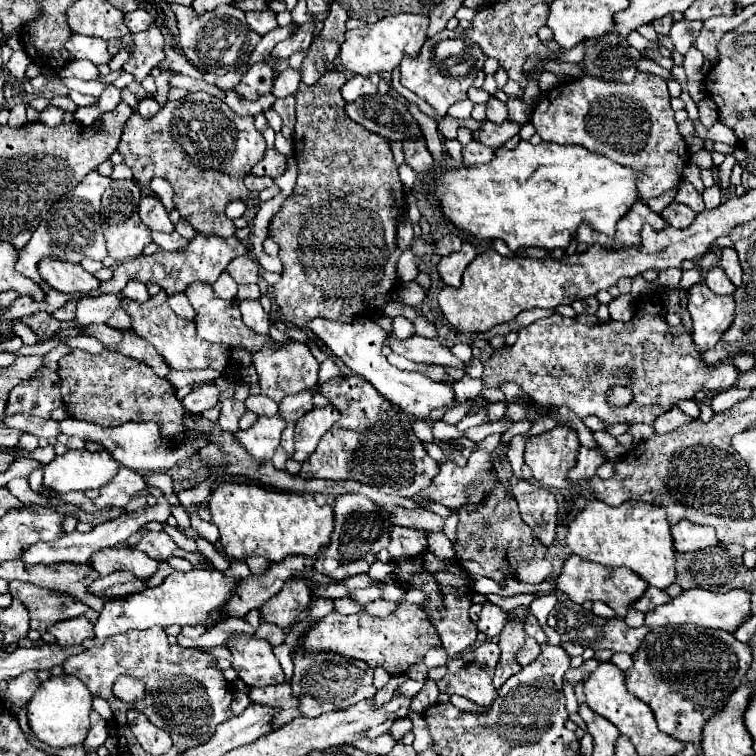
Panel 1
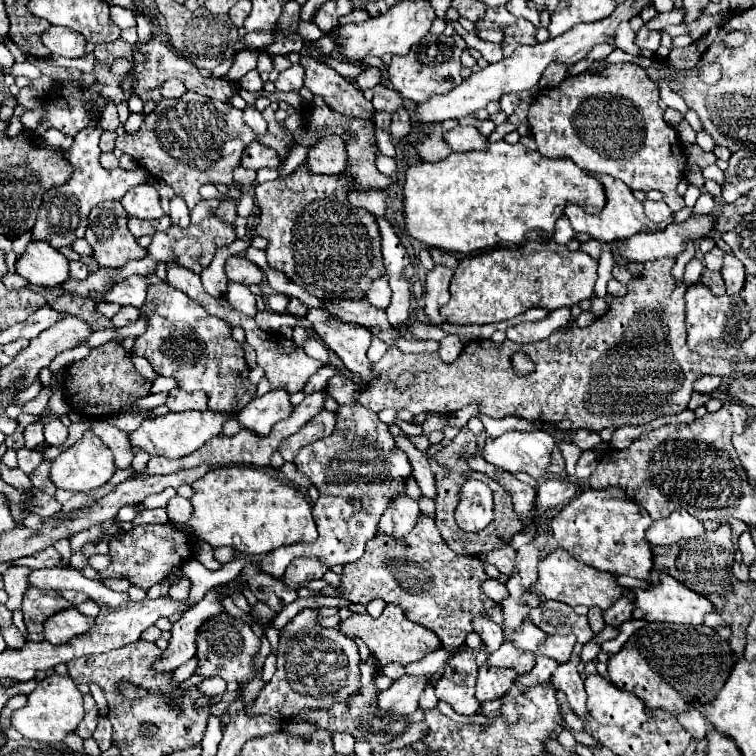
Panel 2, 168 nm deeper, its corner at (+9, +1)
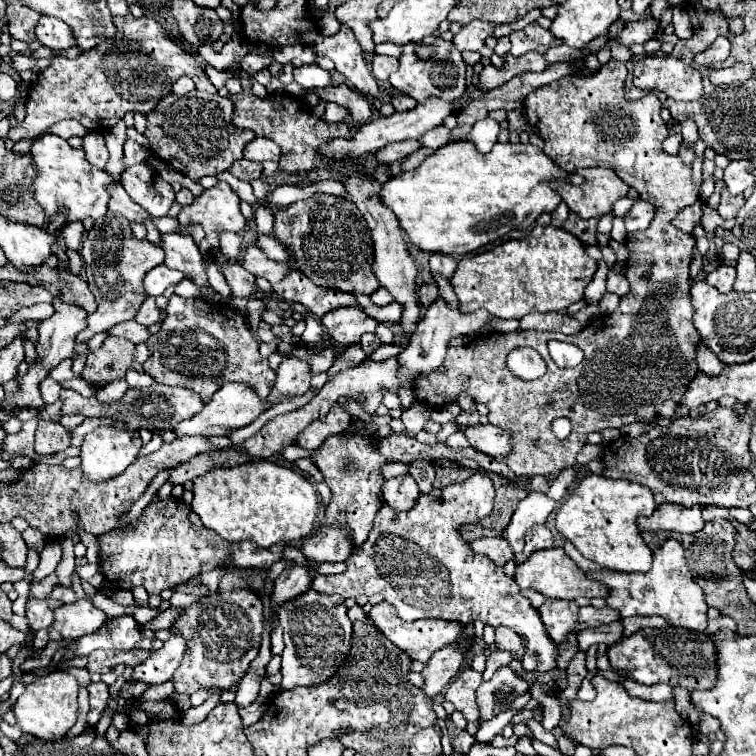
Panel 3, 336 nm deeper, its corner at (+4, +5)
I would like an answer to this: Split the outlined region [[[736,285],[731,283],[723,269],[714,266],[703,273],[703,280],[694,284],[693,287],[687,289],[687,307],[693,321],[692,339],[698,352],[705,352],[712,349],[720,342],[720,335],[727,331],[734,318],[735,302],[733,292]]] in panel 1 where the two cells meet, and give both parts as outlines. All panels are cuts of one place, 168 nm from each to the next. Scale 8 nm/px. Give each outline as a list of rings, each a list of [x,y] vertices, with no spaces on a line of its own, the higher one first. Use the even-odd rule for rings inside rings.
[[[714,266],[703,273],[703,280],[709,287],[712,293],[717,295],[732,295],[735,291],[736,285],[731,283],[723,269],[719,266]]]
[[[704,280],[687,289],[687,307],[693,321],[692,339],[698,352],[712,349],[720,342],[720,335],[727,331],[734,318],[735,302],[732,295],[717,295],[712,293]]]

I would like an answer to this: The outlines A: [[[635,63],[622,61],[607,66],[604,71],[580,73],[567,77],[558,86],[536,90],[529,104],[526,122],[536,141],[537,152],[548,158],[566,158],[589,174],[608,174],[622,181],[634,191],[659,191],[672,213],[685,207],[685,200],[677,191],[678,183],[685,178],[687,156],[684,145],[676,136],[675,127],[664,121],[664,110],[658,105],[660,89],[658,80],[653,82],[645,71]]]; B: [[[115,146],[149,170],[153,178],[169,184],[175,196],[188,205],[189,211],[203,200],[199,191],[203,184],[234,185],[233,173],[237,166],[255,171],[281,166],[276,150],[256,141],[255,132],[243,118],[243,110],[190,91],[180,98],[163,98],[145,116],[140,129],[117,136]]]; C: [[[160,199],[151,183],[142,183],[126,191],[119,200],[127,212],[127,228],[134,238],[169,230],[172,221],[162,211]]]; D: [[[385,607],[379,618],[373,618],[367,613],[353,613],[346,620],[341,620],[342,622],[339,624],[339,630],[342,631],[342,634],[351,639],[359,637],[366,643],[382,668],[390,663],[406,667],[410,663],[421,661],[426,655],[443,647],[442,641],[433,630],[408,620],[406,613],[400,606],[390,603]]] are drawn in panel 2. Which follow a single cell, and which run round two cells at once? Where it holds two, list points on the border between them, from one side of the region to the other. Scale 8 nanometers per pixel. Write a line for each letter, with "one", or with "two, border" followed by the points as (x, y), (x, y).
A: one
B: two, border (255, 141), (252, 141), (242, 151), (240, 157), (241, 164)
C: two, border (127, 214), (130, 213), (144, 219), (164, 216)
D: one

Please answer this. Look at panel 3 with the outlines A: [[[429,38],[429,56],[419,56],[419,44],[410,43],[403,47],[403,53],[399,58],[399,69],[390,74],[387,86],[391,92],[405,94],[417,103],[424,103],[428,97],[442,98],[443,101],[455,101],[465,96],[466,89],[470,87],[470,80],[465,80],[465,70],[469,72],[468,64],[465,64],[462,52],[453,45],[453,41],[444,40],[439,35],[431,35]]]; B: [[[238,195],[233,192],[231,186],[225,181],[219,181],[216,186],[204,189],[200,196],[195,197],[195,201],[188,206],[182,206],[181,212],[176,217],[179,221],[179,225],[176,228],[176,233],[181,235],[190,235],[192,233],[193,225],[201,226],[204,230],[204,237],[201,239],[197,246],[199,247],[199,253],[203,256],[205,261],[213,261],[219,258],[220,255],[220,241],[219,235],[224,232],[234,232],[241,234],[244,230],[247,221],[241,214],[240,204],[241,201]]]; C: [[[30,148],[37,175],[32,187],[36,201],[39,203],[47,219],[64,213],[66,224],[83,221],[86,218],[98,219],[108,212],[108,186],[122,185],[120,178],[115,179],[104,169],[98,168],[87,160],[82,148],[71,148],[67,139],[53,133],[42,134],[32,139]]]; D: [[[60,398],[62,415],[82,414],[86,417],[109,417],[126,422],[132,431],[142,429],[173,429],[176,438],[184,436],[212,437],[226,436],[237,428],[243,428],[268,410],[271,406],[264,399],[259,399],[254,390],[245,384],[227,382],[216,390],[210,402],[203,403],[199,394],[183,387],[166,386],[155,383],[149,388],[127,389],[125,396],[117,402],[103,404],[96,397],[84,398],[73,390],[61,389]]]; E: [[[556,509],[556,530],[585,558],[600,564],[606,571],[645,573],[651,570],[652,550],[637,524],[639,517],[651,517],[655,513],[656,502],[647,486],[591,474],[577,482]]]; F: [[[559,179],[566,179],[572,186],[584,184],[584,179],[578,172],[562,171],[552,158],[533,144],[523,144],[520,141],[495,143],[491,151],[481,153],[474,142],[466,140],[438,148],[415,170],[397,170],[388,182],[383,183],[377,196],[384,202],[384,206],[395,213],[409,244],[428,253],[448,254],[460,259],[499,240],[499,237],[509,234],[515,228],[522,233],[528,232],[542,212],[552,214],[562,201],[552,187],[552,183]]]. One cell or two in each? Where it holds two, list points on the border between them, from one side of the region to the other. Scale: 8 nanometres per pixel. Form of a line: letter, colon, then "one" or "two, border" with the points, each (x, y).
A: one
B: one
C: one
D: two, border (205, 403), (196, 413), (186, 419), (182, 419), (171, 428)
E: one
F: one

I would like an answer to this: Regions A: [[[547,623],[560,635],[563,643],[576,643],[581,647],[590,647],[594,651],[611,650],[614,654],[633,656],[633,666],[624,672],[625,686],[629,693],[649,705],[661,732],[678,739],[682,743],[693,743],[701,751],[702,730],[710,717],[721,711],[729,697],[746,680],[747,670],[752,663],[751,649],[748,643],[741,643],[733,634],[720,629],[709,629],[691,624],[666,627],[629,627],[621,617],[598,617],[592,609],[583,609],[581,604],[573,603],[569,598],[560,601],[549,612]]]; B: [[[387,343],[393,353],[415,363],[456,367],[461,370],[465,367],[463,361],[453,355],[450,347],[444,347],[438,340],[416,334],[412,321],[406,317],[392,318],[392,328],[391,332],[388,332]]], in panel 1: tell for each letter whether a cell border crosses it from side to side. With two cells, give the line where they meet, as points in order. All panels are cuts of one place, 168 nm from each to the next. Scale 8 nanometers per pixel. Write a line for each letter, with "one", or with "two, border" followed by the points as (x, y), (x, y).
A: two, border (652, 628), (642, 642), (634, 655)
B: two, border (416, 334), (402, 339), (389, 343)

